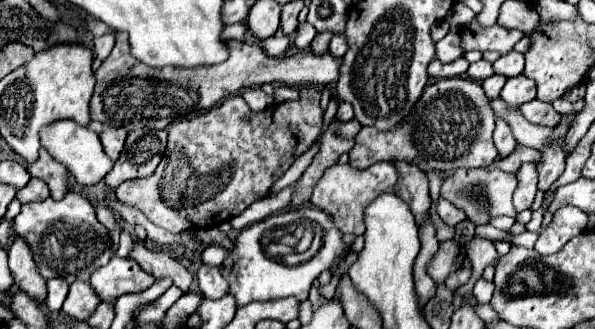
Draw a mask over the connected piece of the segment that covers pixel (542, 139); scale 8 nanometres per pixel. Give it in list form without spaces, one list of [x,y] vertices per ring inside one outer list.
[[[493,99],[491,107],[499,117],[507,119],[517,143],[521,143],[525,147],[533,147],[533,149],[543,149],[551,143],[551,137],[555,131],[553,127],[541,127],[541,125],[529,123],[525,117],[521,117],[513,107],[505,105],[501,99]]]

